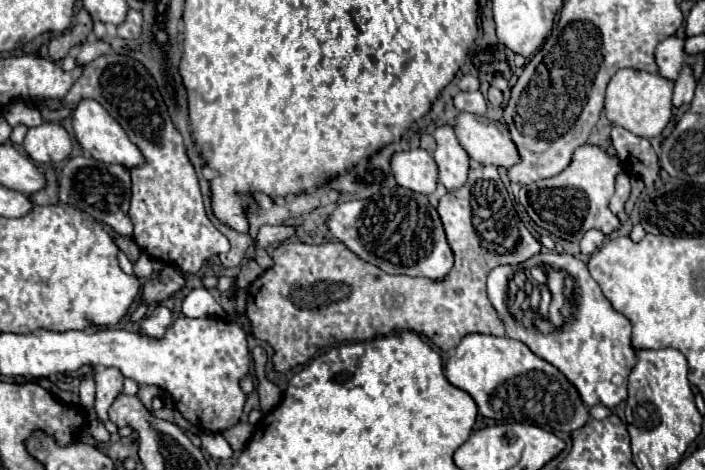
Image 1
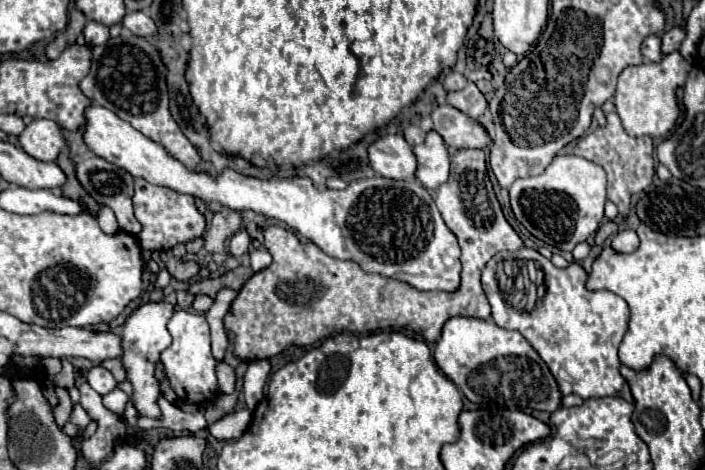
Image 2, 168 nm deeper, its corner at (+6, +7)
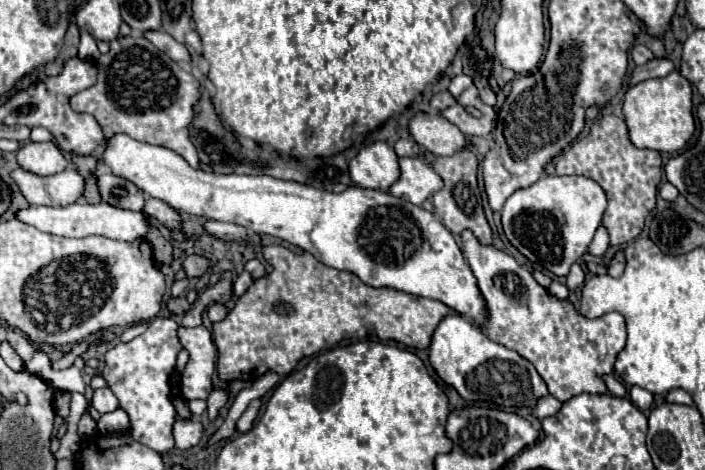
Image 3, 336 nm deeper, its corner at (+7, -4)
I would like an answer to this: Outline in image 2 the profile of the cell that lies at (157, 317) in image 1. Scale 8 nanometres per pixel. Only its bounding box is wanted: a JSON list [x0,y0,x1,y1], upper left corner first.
[120,303,174,419]

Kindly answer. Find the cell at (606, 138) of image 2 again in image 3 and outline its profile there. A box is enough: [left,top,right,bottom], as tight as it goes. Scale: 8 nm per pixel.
[555,116,661,246]

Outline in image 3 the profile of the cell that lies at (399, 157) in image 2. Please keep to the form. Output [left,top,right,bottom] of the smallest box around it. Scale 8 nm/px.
[349,142,401,190]

